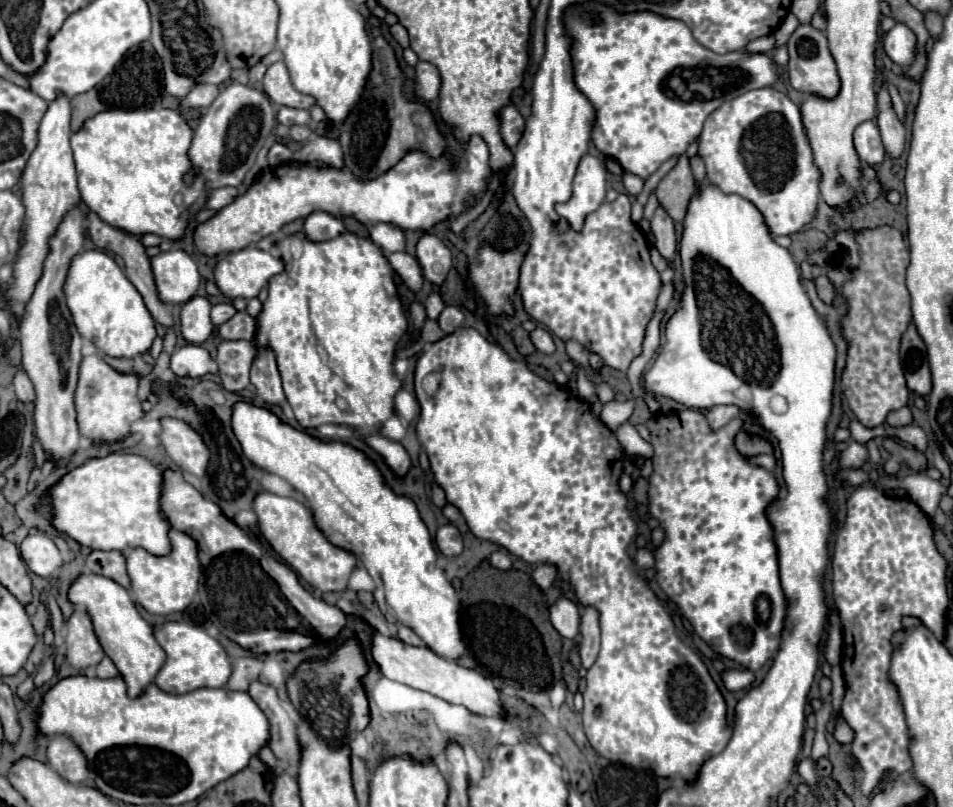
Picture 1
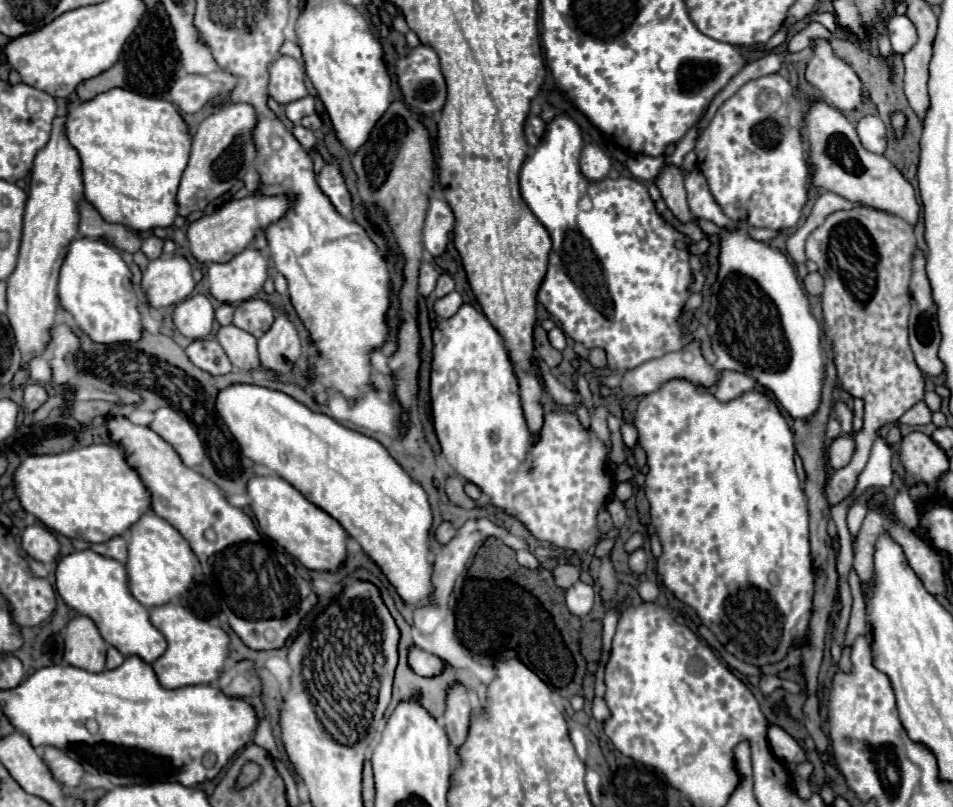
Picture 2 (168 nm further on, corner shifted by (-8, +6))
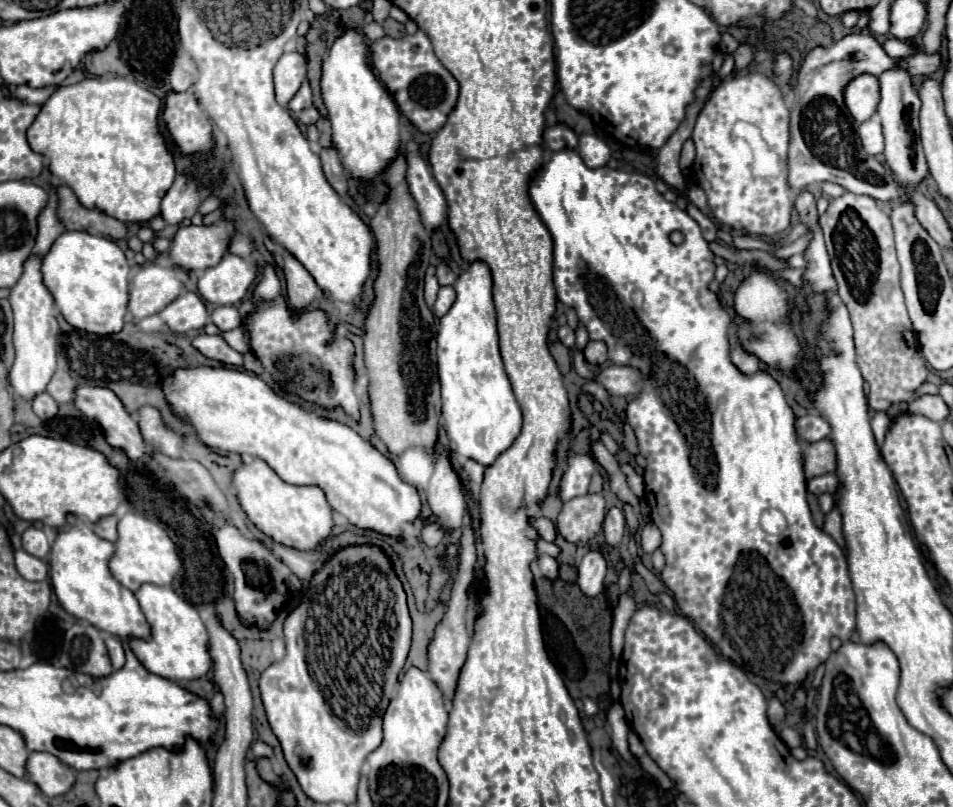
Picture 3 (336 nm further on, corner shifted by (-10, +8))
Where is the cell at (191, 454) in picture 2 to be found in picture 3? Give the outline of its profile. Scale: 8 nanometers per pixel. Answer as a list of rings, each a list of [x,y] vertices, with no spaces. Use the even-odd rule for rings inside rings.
[[[152,406],[140,408],[138,426],[140,426],[140,434],[144,434],[144,442],[148,442],[148,446],[152,446],[154,450],[158,450],[170,458],[180,458],[182,438],[164,426],[160,412],[156,408],[152,408]]]

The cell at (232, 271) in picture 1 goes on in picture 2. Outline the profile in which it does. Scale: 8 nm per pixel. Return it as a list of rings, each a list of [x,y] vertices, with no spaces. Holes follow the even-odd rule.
[[[246,248],[236,254],[230,262],[210,264],[206,278],[210,282],[210,294],[224,302],[244,302],[254,298],[266,278],[268,278],[268,260],[256,248]]]

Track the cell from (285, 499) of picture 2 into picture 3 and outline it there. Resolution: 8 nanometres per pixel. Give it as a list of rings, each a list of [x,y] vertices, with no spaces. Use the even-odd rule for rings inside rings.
[[[254,458],[250,464],[238,466],[234,470],[232,482],[238,490],[238,502],[250,518],[250,522],[272,540],[296,550],[312,550],[332,534],[332,508],[318,486],[286,484],[260,458]]]

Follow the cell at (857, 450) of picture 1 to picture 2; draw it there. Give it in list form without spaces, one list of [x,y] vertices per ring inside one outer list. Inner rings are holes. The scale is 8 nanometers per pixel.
[[[838,436],[828,446],[828,464],[832,468],[844,468],[854,454],[854,438],[852,436]]]

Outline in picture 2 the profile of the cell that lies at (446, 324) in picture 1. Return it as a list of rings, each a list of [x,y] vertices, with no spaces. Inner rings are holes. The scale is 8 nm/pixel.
[[[450,292],[446,294],[444,298],[438,298],[436,304],[434,304],[434,312],[440,316],[440,318],[452,318],[458,308],[462,306],[462,296],[458,292]]]

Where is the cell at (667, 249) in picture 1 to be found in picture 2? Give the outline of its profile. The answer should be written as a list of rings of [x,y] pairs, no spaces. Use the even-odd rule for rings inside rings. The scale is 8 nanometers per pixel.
[[[666,166],[664,174],[656,180],[656,186],[668,206],[668,210],[676,216],[678,222],[688,224],[694,220],[688,202],[686,202],[686,188],[684,188],[684,176],[682,170],[676,166]]]

